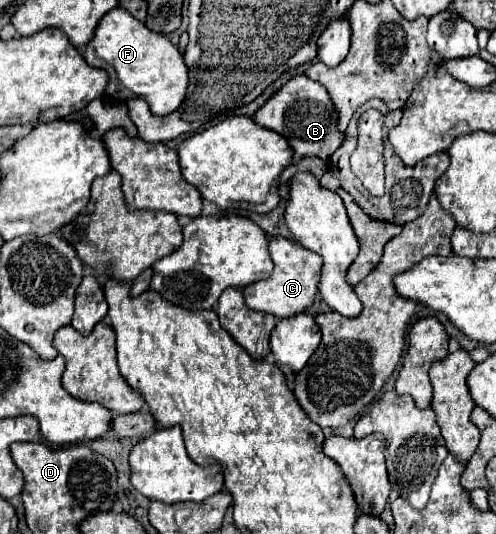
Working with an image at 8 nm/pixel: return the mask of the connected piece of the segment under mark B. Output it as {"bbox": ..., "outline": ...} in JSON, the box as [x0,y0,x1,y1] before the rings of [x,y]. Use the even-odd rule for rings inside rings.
{"bbox":[253,75,347,161],"outline":[[[307,75],[293,77],[283,85],[253,117],[255,123],[269,127],[283,135],[293,147],[297,157],[319,157],[327,161],[347,139],[345,133],[337,129],[337,113],[333,109],[331,97],[321,83],[309,79]]]}

